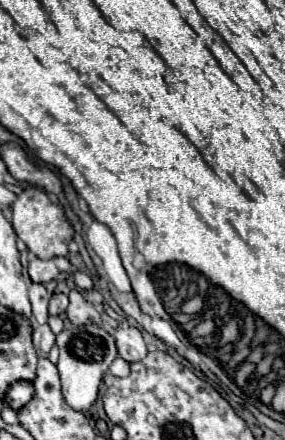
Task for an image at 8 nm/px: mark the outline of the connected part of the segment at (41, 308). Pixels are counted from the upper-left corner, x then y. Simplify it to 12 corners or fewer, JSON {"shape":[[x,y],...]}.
{"shape":[[43,284],[29,286],[33,316],[47,324],[51,292]]}

